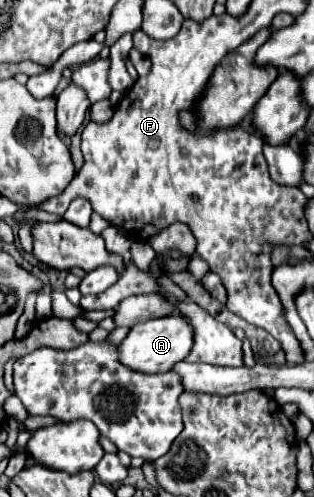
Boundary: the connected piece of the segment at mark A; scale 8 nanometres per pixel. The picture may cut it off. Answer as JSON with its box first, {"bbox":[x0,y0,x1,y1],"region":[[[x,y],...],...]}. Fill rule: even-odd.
{"bbox":[120,314,194,374],"region":[[[170,314],[170,316],[136,324],[120,346],[120,362],[130,370],[138,370],[146,374],[168,372],[174,368],[176,362],[188,356],[192,344],[194,344],[194,328],[192,324],[188,324],[188,318],[182,314]]]}

